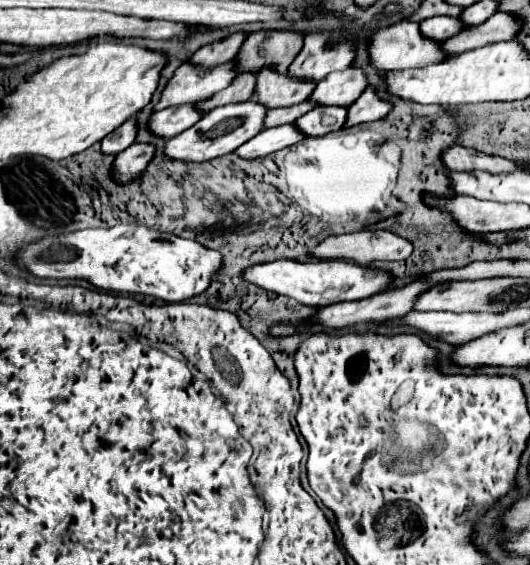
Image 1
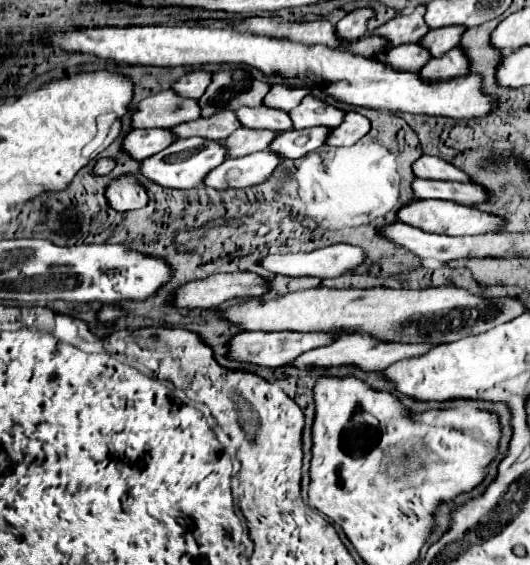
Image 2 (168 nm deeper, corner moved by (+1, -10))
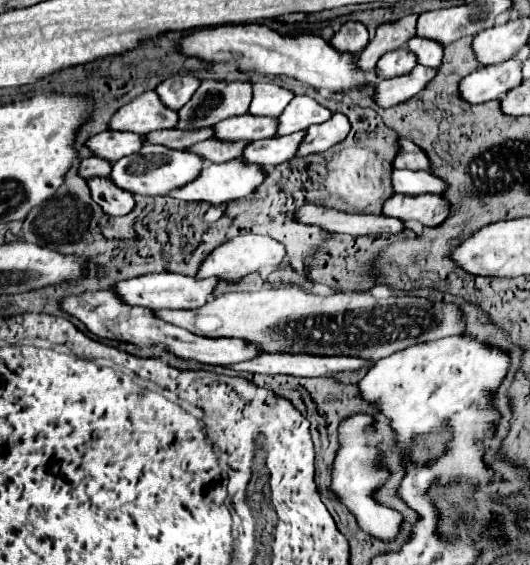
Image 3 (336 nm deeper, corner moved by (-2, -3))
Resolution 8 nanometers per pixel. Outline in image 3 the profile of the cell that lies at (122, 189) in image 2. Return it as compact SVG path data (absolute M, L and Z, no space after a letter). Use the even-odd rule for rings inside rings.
M90 179L88 181L92 199L102 207L102 211L110 217L128 215L134 209L134 197L128 191L118 189L110 179Z

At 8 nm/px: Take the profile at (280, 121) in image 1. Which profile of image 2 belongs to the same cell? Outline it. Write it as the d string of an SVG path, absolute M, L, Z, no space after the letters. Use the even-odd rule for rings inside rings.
M241 126L239 130L235 130L229 138L225 138L221 142L227 146L229 158L241 158L241 156L247 156L251 152L267 150L271 140L279 134L283 134L283 132L263 132L263 130Z

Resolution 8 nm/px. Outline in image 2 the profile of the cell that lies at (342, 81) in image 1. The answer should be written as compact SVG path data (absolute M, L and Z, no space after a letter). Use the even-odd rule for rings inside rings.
M309 94L303 98L303 102L297 108L293 108L289 112L289 116L293 120L295 130L303 130L303 128L311 128L311 126L335 128L343 122L345 112L341 108L335 108L335 106L327 104L325 100Z

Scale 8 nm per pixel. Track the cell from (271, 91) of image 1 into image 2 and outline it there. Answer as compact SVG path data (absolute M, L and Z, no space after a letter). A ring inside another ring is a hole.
M239 108L237 118L247 128L265 128L265 130L291 130L291 118L287 112L275 108Z

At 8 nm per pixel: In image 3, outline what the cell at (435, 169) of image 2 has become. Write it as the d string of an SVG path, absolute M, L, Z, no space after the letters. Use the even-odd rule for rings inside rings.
M400 137L398 139L398 151L394 155L392 167L394 169L420 171L420 169L430 169L430 161L428 161L426 153L422 153L422 149L418 149L418 145L414 145L412 141Z

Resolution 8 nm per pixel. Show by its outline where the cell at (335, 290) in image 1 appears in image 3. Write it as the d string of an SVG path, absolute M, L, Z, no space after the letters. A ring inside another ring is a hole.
M150 273L118 281L112 287L112 291L118 293L118 299L126 301L126 305L138 305L150 311L158 311L158 309L196 309L212 297L214 287L216 287L214 279L196 279L178 273Z

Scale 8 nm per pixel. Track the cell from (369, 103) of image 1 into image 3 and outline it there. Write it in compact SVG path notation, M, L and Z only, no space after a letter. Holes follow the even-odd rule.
M342 113L332 115L324 123L312 125L310 129L306 129L302 145L298 145L296 157L306 157L312 153L326 151L326 149L338 145L340 141L344 141L348 137L348 131L350 131L350 123Z

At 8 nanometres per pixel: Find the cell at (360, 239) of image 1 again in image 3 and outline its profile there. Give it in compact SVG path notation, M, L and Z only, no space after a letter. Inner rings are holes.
M242 235L242 237L232 237L224 241L218 249L214 249L210 255L202 259L202 265L196 273L196 277L216 277L218 283L238 283L242 277L262 271L262 269L274 269L278 267L286 257L284 245L280 245L272 237L262 237L262 235Z

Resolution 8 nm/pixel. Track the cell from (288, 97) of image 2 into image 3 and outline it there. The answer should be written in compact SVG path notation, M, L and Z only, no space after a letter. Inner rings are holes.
M252 83L252 103L248 113L256 117L278 117L292 101L294 93L274 83Z

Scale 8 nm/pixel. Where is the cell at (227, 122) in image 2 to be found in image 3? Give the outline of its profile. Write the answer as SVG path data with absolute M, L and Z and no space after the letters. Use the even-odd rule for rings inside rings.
M212 127L202 129L202 131L176 131L176 129L164 129L164 131L154 131L144 137L144 143L152 145L164 145L168 149L188 149L194 143L200 143L204 139L212 137Z

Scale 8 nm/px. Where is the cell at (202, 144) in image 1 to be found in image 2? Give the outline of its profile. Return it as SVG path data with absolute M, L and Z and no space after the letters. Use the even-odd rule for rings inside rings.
M193 136L193 138L177 140L169 148L161 150L159 154L145 158L141 172L143 172L143 176L147 176L149 180L153 180L159 186L187 190L187 188L201 186L203 176L207 176L207 172L211 172L211 168L217 168L223 160L227 160L227 148L223 148L223 144L219 140Z

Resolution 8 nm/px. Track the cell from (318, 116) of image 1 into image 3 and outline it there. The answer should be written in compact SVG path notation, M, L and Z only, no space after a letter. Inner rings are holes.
M292 133L286 137L270 137L262 141L254 141L246 147L242 153L242 161L250 161L252 165L262 165L262 167L274 167L284 161L290 161L296 155L296 149L302 141L304 133Z

